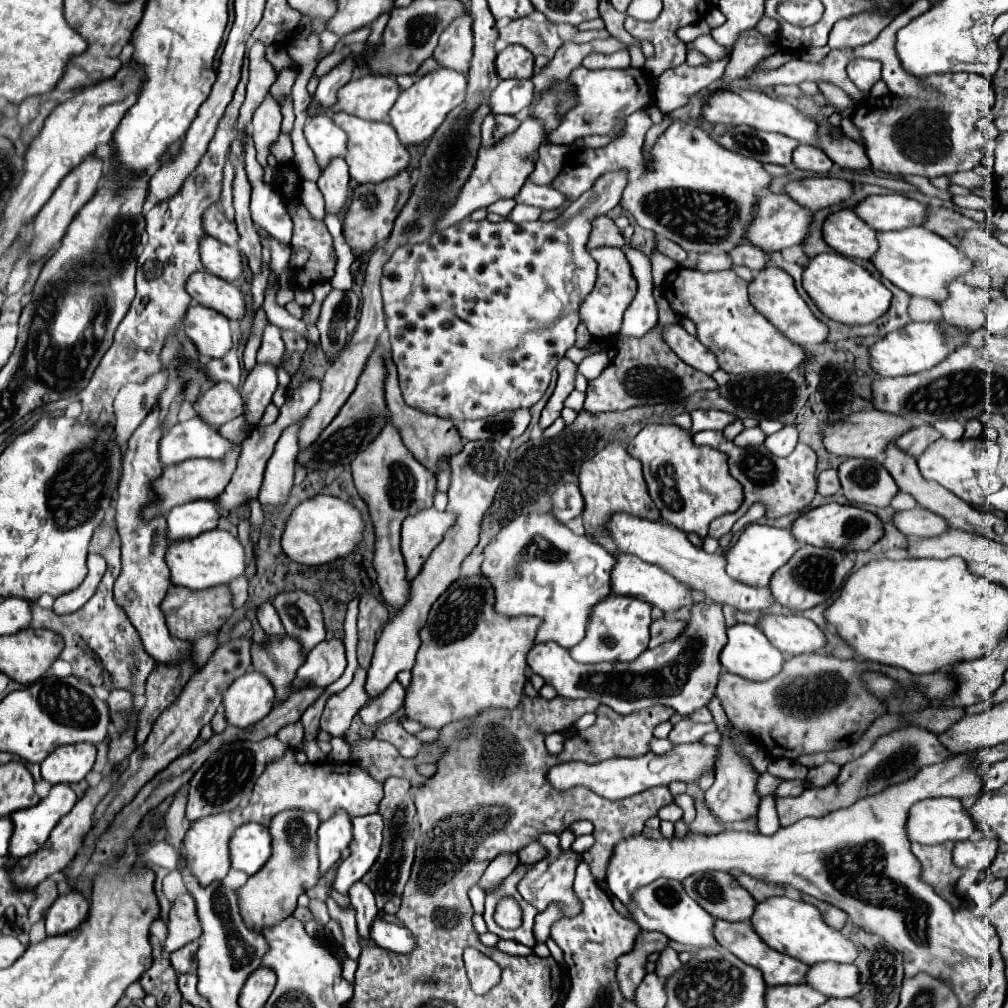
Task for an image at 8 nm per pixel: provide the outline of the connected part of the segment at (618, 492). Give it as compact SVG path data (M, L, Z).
M618 440L598 450L590 462L580 466L580 492L584 496L582 518L588 536L590 532L594 532L594 528L598 528L598 524L602 524L602 520L606 520L606 516L610 516L612 510L630 512L634 516L646 516L648 520L660 520L658 508L654 508L654 502L646 492L642 464L636 458L632 458L626 452L626 444Z

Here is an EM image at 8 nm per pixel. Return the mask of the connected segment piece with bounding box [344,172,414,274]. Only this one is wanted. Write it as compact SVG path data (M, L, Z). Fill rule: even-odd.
M400 172L398 176L384 180L382 184L360 184L354 188L348 212L344 214L344 238L348 240L348 244L352 246L354 256L356 256L356 260L352 264L352 274L358 270L362 254L366 254L374 244L378 244L390 236L394 220L398 218L400 210L404 208L404 204L408 202L408 198L412 194L412 186L414 184L410 182L410 174Z

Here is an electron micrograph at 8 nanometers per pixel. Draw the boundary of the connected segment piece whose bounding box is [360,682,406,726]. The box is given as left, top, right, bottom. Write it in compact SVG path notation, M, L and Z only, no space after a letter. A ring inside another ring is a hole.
M394 682L390 684L390 688L386 688L384 696L378 696L378 700L370 700L366 706L360 708L360 718L368 726L378 726L402 708L404 698L406 690L402 688L400 682Z

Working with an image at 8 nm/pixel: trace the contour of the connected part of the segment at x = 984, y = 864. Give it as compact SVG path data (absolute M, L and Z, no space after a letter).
M992 838L980 840L966 840L956 842L954 846L954 864L958 868L972 868L972 870L986 870L992 866L996 858L998 842Z

